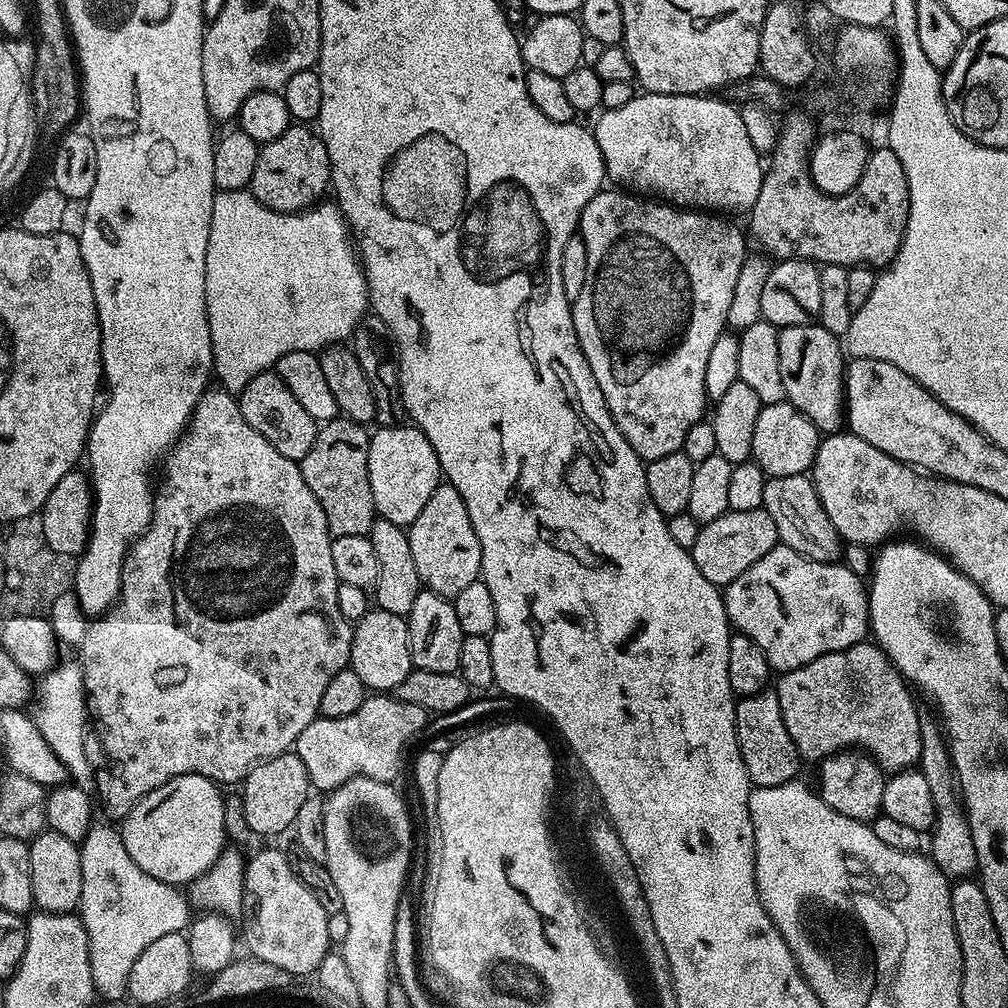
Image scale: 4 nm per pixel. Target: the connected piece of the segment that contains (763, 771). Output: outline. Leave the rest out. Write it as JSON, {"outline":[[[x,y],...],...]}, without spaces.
{"outline":[[[775,690],[737,699],[736,733],[742,762],[746,762],[746,774],[755,787],[791,784],[799,777],[796,775],[802,767],[800,751],[794,746],[794,738],[790,738],[790,730],[786,730],[786,722],[782,722],[782,706],[778,706]]]}

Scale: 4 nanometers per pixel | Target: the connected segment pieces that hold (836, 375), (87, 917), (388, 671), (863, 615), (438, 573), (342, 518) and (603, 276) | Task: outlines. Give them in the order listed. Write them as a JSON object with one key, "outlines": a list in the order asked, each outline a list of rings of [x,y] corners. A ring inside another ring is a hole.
{"outlines":[[[[819,322],[806,326],[786,326],[779,329],[778,366],[782,366],[782,386],[787,403],[792,404],[821,434],[841,431],[846,424],[846,397],[844,395],[844,373],[846,352],[841,337],[830,334]]],[[[93,823],[91,830],[86,834],[86,838],[79,841],[80,857],[82,858],[82,898],[80,899],[78,915],[81,922],[86,926],[86,938],[90,942],[90,974],[94,978],[97,997],[101,1001],[114,1001],[125,999],[128,996],[130,969],[134,967],[134,962],[138,962],[138,954],[142,954],[142,950],[146,950],[146,946],[150,946],[153,942],[158,942],[158,938],[163,938],[165,934],[184,932],[187,929],[190,923],[190,915],[188,916],[188,912],[190,913],[190,901],[179,887],[164,884],[158,878],[150,878],[150,874],[146,874],[146,870],[142,870],[142,866],[135,864],[134,858],[130,858],[130,854],[126,854],[126,846],[122,842],[119,831],[111,823],[103,823]]],[[[373,607],[352,629],[349,665],[362,678],[365,688],[376,694],[391,693],[412,672],[412,651],[408,621],[398,614]]],[[[777,543],[776,547],[770,550],[770,554],[766,554],[763,558],[758,558],[758,562],[754,562],[754,566],[750,566],[750,570],[746,570],[743,574],[738,574],[738,578],[734,578],[734,582],[726,585],[722,595],[729,625],[739,635],[746,638],[754,638],[754,642],[758,642],[758,646],[762,649],[762,654],[766,654],[766,662],[769,669],[776,674],[798,670],[798,666],[806,666],[806,662],[814,662],[814,658],[822,658],[822,654],[846,650],[850,646],[861,643],[870,632],[868,627],[868,591],[862,577],[854,574],[848,569],[848,565],[843,562],[827,564],[826,562],[811,560],[802,555],[801,552],[790,550],[790,546],[786,546],[785,544]]],[[[441,482],[436,487],[422,514],[418,514],[418,518],[407,525],[406,531],[418,578],[427,591],[455,598],[466,590],[466,586],[481,579],[482,550],[478,546],[478,534],[474,534],[474,522],[470,522],[462,494],[458,494],[452,484]]],[[[337,418],[327,421],[317,431],[310,454],[299,460],[300,473],[306,478],[306,486],[314,490],[314,498],[326,514],[328,531],[333,537],[346,534],[367,536],[372,531],[372,523],[378,519],[374,506],[374,494],[370,494],[370,474],[368,473],[368,438],[370,432],[363,424]]],[[[602,190],[602,191],[600,191],[600,193],[598,193],[598,194],[597,194],[597,196],[595,196],[595,197],[594,197],[594,198],[590,198],[590,202],[586,202],[586,210],[582,210],[582,214],[581,214],[581,215],[580,215],[580,226],[579,226],[579,229],[578,229],[578,234],[579,234],[579,236],[580,236],[580,237],[581,237],[581,238],[582,238],[582,242],[586,242],[586,258],[587,258],[587,259],[588,259],[588,261],[587,261],[587,262],[586,262],[586,283],[584,283],[584,285],[583,285],[583,286],[582,286],[582,294],[578,294],[578,298],[577,298],[577,299],[576,299],[576,300],[573,300],[573,301],[571,301],[571,306],[572,306],[572,317],[573,317],[573,318],[574,318],[574,330],[575,330],[575,331],[576,331],[576,337],[577,337],[577,338],[578,338],[578,342],[579,342],[579,343],[580,343],[580,349],[582,349],[582,351],[583,351],[583,352],[584,352],[584,357],[585,357],[585,358],[586,358],[586,362],[590,362],[590,370],[591,370],[591,371],[592,371],[592,373],[593,373],[593,374],[594,374],[594,378],[595,378],[595,379],[596,379],[596,381],[597,381],[597,382],[598,382],[598,386],[599,386],[599,387],[600,387],[600,389],[601,389],[601,390],[602,390],[602,394],[603,394],[603,395],[604,395],[604,397],[605,397],[605,398],[606,398],[606,406],[607,406],[607,407],[608,407],[608,409],[609,409],[609,410],[610,410],[610,414],[611,414],[611,415],[612,415],[612,417],[613,417],[613,418],[614,418],[614,422],[615,422],[615,423],[616,423],[616,425],[617,425],[617,426],[618,426],[618,430],[622,430],[622,438],[626,438],[626,442],[630,442],[630,446],[631,446],[631,447],[632,447],[632,448],[633,448],[633,450],[634,450],[634,451],[636,451],[636,452],[637,452],[637,453],[638,453],[638,455],[640,455],[640,459],[641,459],[641,460],[643,460],[643,461],[645,461],[645,462],[647,462],[647,461],[649,461],[649,460],[657,460],[657,459],[658,459],[658,458],[666,458],[666,454],[674,454],[674,453],[675,453],[675,452],[678,452],[678,451],[681,451],[681,449],[683,449],[683,447],[684,447],[684,443],[685,443],[685,442],[686,442],[686,434],[687,434],[687,432],[689,432],[689,431],[690,431],[690,426],[694,426],[694,425],[695,425],[695,424],[698,424],[698,423],[701,423],[701,421],[703,421],[703,420],[704,420],[704,419],[705,419],[705,416],[706,416],[706,409],[707,409],[707,408],[708,408],[708,407],[709,407],[709,404],[710,404],[710,401],[709,401],[709,399],[708,399],[708,396],[707,396],[707,392],[706,392],[706,364],[707,364],[707,363],[708,363],[708,361],[709,361],[709,357],[710,357],[710,349],[712,349],[712,347],[713,347],[713,346],[714,346],[714,342],[718,342],[718,338],[719,338],[719,337],[720,337],[720,335],[721,335],[721,334],[722,334],[722,333],[723,333],[723,332],[724,332],[724,331],[725,331],[725,330],[726,330],[726,325],[727,325],[727,323],[728,323],[728,315],[729,315],[729,314],[730,314],[730,301],[732,301],[732,299],[734,299],[734,286],[738,286],[738,270],[742,270],[742,266],[743,266],[743,265],[744,265],[744,262],[745,262],[745,259],[746,259],[746,251],[745,251],[745,252],[744,252],[744,236],[745,236],[745,233],[744,233],[744,232],[743,232],[743,231],[742,231],[742,228],[741,228],[741,232],[742,232],[742,233],[740,233],[740,228],[739,228],[739,226],[738,226],[738,225],[736,225],[736,224],[731,224],[731,222],[730,222],[730,221],[728,221],[728,220],[731,220],[731,219],[728,219],[728,218],[725,218],[725,217],[724,217],[724,216],[723,216],[723,215],[720,215],[720,214],[709,214],[709,213],[707,213],[707,212],[702,212],[702,211],[699,211],[699,210],[685,210],[685,209],[682,209],[682,208],[678,208],[678,207],[675,207],[675,206],[673,206],[673,205],[671,205],[671,204],[669,204],[669,203],[667,203],[667,202],[657,202],[657,201],[656,201],[656,200],[655,200],[655,199],[652,199],[652,198],[641,198],[641,197],[640,197],[640,196],[639,196],[639,195],[636,195],[636,194],[629,194],[629,193],[628,193],[628,192],[627,192],[627,191],[624,191],[624,190],[612,190],[612,191],[616,191],[616,192],[608,192],[608,191],[609,191],[609,190]]]]}

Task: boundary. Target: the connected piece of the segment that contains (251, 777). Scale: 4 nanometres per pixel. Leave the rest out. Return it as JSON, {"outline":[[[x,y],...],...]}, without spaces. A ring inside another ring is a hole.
{"outline":[[[292,750],[254,765],[242,781],[243,788],[244,820],[249,830],[260,836],[276,836],[284,831],[287,833],[294,818],[298,818],[302,802],[306,802],[310,795],[306,766],[302,766],[302,758],[298,758]]]}

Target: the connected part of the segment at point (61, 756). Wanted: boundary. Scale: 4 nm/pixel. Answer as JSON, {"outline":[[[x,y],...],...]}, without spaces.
{"outline":[[[75,659],[57,663],[55,668],[39,677],[40,685],[34,688],[34,723],[40,736],[48,743],[48,748],[63,764],[69,777],[81,786],[93,783],[94,771],[88,761],[88,748],[84,745],[84,724],[89,723],[88,705],[84,695],[82,670]]]}

